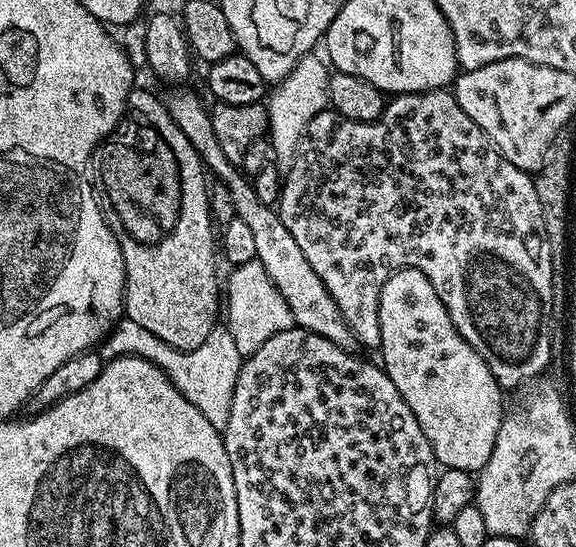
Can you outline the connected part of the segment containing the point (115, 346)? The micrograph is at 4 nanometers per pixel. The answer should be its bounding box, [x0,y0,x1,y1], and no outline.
[97,317,244,432]

